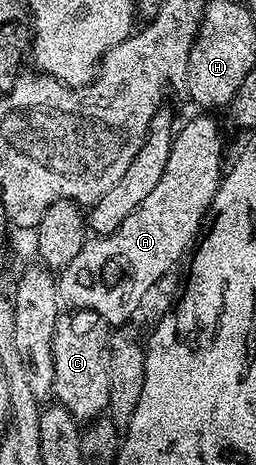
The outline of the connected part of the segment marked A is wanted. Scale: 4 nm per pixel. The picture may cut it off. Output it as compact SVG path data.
M200 115L204 117L192 117L184 126L175 130L172 146L170 147L170 159L166 159L166 171L162 175L162 179L158 179L157 185L154 186L154 191L150 191L150 195L146 195L146 199L142 199L142 203L138 203L138 207L134 207L134 211L130 211L130 215L126 215L126 219L122 219L122 227L118 227L118 231L109 233L107 235L92 235L85 240L82 251L78 251L78 255L74 255L74 259L70 259L70 263L66 268L59 270L58 284L59 295L65 302L72 304L73 310L79 311L85 309L91 313L97 313L101 321L107 321L109 326L119 327L125 323L131 322L132 316L140 309L140 304L144 301L144 296L159 283L160 277L164 277L176 265L176 260L180 256L189 252L190 246L197 240L198 234L202 228L202 222L207 218L208 208L212 205L214 195L218 191L222 180L222 168L220 164L224 161L224 137L220 134L220 125L215 121L215 116Z

